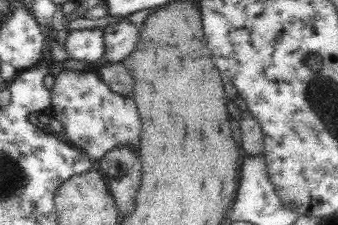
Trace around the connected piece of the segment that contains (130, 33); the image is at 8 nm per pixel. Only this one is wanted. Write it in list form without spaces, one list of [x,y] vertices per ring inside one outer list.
[[[127,19],[117,23],[109,23],[102,30],[106,47],[103,59],[107,60],[106,63],[121,62],[135,49],[135,43],[140,35],[139,26]]]

